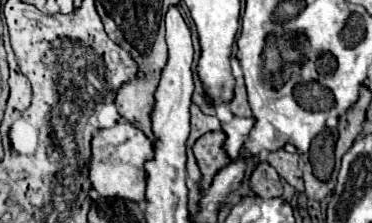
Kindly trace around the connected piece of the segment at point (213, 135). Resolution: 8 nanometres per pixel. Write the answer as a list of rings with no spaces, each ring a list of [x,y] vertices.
[[[219,129],[219,131],[209,131],[201,135],[193,143],[193,155],[201,171],[203,187],[209,187],[215,173],[219,173],[219,169],[223,169],[223,165],[231,161],[225,151],[225,131]]]

